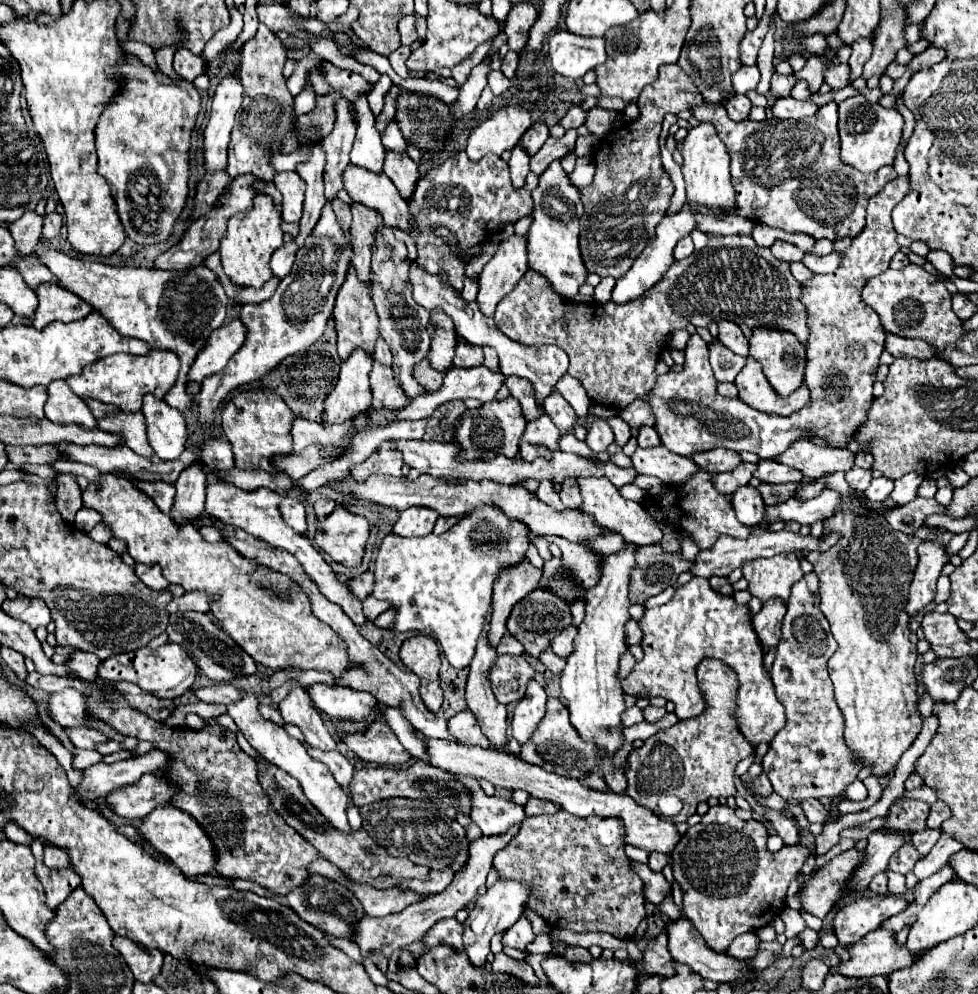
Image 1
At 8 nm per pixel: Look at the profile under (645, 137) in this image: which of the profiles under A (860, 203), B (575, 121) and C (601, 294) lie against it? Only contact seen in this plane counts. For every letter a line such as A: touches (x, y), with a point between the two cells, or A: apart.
A: touches (696, 104)
B: apart
C: touches (609, 276)

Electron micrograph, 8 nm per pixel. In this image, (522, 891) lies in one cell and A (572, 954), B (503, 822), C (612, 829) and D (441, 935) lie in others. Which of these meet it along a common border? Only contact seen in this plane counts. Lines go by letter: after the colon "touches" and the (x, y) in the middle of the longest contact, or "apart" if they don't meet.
A: apart
B: apart
C: touches (522, 881)
D: touches (462, 938)

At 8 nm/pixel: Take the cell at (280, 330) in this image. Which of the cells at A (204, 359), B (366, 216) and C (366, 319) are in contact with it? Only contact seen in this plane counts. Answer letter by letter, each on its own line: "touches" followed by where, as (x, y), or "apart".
A: touches (234, 354)
B: touches (352, 252)
C: touches (338, 290)

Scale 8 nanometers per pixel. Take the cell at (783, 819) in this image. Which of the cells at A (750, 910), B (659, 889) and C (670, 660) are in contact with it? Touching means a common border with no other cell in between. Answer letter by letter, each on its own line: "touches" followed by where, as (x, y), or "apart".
A: touches (791, 845)
B: apart
C: apart

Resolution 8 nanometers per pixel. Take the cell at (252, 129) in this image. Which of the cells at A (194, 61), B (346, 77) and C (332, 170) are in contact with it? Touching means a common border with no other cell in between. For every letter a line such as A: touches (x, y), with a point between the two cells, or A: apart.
A: apart
B: apart
C: apart

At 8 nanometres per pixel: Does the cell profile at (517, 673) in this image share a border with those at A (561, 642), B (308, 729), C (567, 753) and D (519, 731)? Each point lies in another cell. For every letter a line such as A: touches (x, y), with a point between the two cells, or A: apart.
A: apart
B: apart
C: apart
D: touches (525, 690)

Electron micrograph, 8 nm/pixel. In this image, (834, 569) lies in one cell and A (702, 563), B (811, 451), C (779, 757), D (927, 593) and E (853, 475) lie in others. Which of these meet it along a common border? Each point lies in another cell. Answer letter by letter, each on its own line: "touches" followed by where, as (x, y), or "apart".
A: touches (829, 547)
B: touches (830, 473)
C: touches (829, 673)
D: touches (911, 579)
E: touches (849, 485)

